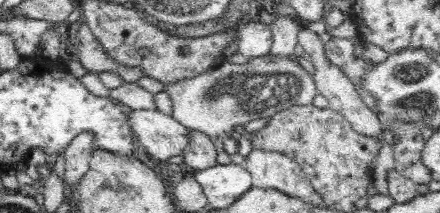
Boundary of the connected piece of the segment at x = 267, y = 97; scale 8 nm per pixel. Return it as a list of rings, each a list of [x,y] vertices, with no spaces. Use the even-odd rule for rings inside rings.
[[[290,56],[279,58],[264,57],[251,58],[244,64],[232,64],[228,60],[222,62],[211,71],[199,74],[188,80],[178,81],[176,84],[166,84],[165,91],[172,101],[171,117],[177,120],[184,128],[201,132],[213,140],[228,140],[232,134],[242,131],[246,124],[258,118],[272,118],[281,109],[288,106],[308,106],[312,104],[312,99],[318,94],[314,79],[294,61],[288,59]]]

